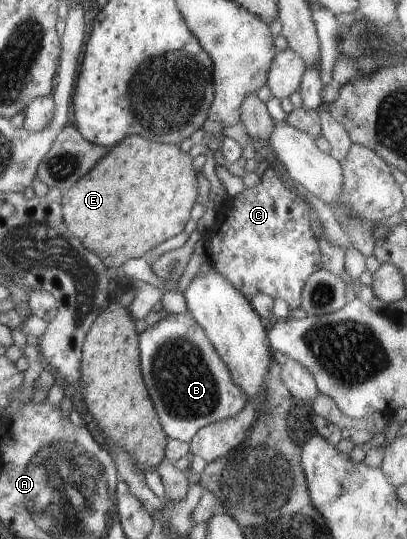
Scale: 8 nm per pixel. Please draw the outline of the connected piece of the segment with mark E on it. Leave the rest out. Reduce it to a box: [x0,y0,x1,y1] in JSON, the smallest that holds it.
[58,135,199,273]

